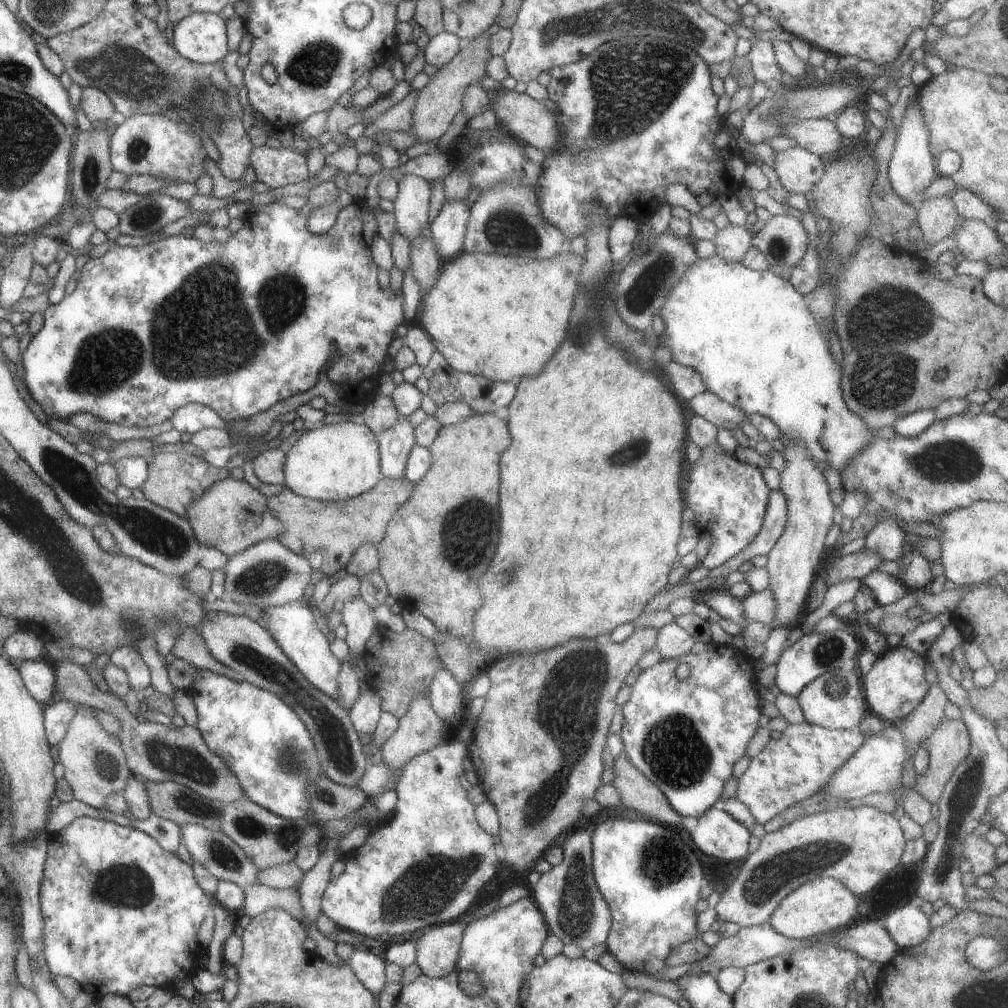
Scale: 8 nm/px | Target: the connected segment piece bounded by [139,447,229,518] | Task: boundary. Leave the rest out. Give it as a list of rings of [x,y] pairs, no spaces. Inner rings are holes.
[[[187,447],[172,453],[155,453],[147,462],[148,475],[139,488],[144,498],[183,518],[187,504],[197,499],[210,484],[229,476],[224,468],[209,466],[203,457],[191,454]]]

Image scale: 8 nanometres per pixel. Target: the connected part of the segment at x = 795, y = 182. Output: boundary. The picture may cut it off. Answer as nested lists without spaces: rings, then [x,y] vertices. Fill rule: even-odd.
[[[795,145],[776,150],[773,170],[784,190],[805,195],[821,178],[826,162]]]

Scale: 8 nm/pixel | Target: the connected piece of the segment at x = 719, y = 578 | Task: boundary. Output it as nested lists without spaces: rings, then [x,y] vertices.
[[[773,489],[767,497],[762,525],[751,542],[733,557],[722,562],[722,565],[709,571],[708,577],[714,577],[714,585],[711,588],[723,589],[723,581],[729,573],[751,563],[754,556],[766,555],[782,535],[786,520],[786,498],[782,491]]]

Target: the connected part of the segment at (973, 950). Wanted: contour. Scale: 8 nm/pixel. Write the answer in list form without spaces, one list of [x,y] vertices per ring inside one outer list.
[[[976,936],[964,948],[967,962],[979,970],[987,970],[1001,962],[1006,951],[1000,942],[991,937]]]

